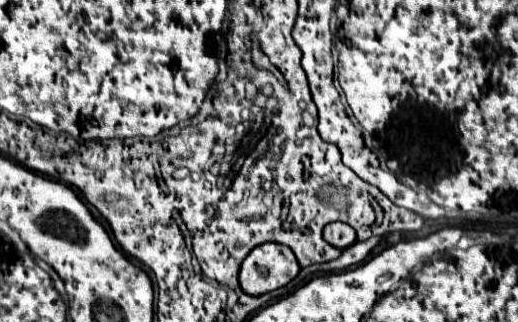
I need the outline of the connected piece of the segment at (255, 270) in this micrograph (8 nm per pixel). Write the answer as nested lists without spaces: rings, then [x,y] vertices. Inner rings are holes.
[[[264,243],[250,251],[240,267],[240,287],[250,295],[262,295],[284,287],[298,275],[296,255],[280,243]]]

